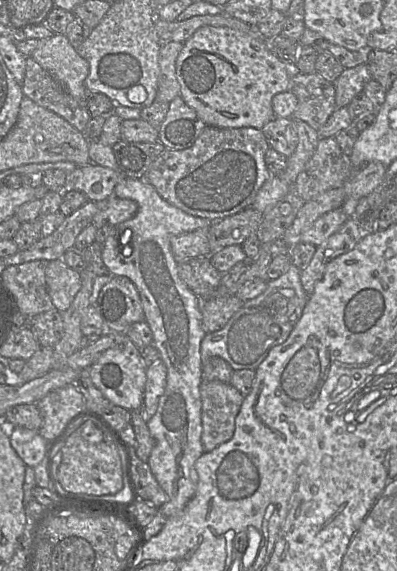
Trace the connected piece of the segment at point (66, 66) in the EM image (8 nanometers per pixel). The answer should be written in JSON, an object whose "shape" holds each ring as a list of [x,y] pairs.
{"shape":[[[53,34],[49,38],[42,38],[37,48],[33,51],[31,57],[47,72],[49,72],[76,100],[86,101],[87,106],[87,89],[85,87],[85,79],[89,74],[89,63],[76,49],[70,44],[65,34]]]}

